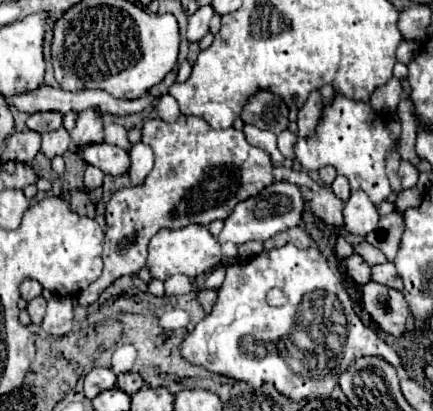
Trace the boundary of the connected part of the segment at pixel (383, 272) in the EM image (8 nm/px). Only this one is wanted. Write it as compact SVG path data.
M384 262L384 264L376 264L372 266L372 280L376 280L378 284L402 290L402 280L394 268L392 262Z

